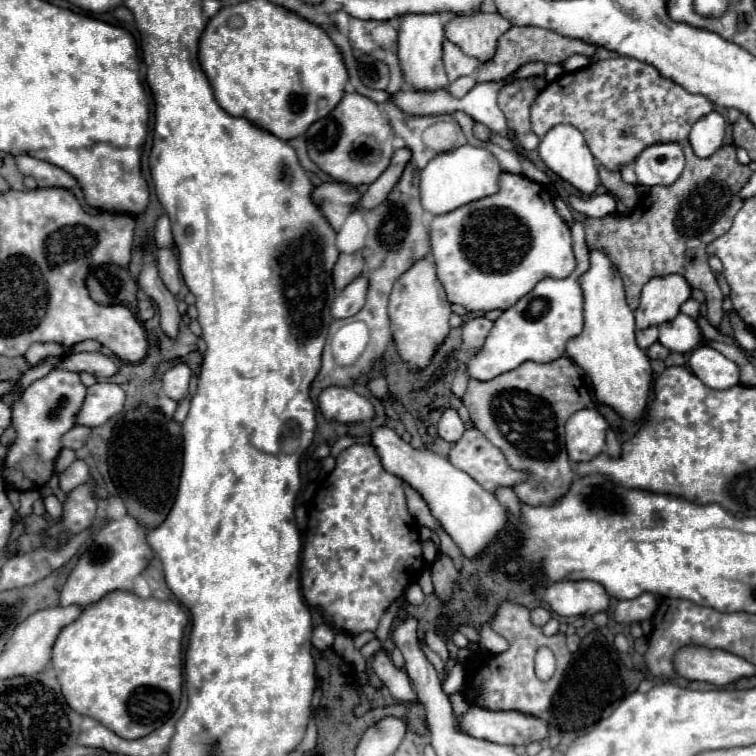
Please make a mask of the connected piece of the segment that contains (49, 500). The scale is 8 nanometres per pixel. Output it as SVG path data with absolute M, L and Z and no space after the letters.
M47 495L47 497L45 497L45 509L47 509L47 513L49 513L53 519L57 519L57 517L63 513L63 505L61 505L61 501L59 501L55 495Z

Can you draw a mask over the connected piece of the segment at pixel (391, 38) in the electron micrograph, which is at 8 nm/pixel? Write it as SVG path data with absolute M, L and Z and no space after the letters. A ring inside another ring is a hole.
M400 18L391 19L389 21L377 21L377 27L373 29L373 41L379 46L385 46L381 49L395 49L397 53L397 40L398 40L398 31L400 27ZM391 21L399 21L397 27L391 25Z

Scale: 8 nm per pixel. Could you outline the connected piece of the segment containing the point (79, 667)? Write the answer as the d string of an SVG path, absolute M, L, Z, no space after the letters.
M111 591L101 601L85 607L73 623L63 627L53 645L53 669L69 707L79 715L91 715L99 723L105 723L105 727L123 739L139 739L159 729L171 719L181 701L181 639L185 625L187 615L177 603L155 597L141 599L129 591Z

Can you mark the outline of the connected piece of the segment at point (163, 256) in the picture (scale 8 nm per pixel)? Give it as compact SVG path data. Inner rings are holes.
M163 247L157 251L157 269L171 293L179 291L181 277L179 277L179 259L173 247Z

